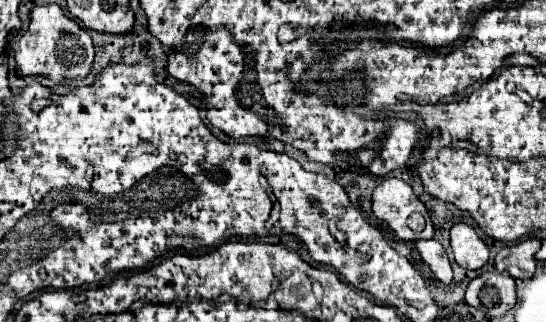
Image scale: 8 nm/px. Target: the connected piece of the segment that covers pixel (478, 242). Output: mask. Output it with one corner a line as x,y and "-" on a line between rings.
459,222
451,228
451,248
455,254
455,262
469,270
479,270
489,260
487,244
477,236
477,232

